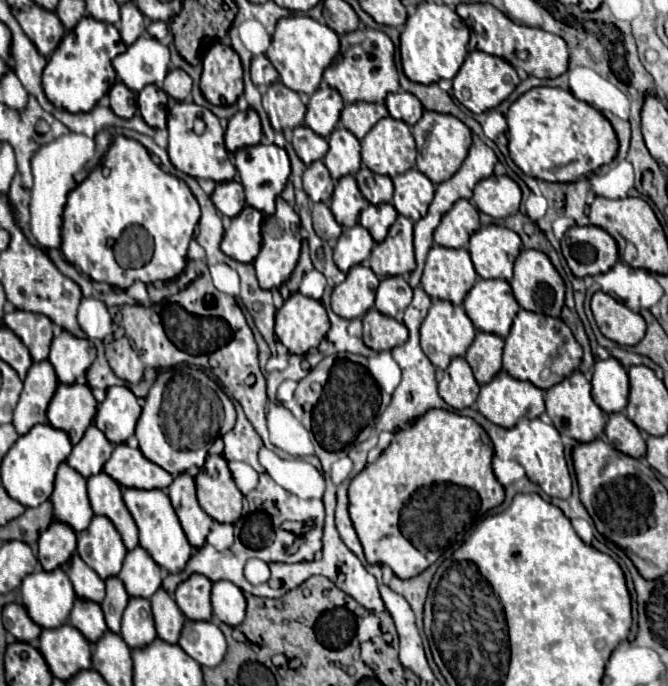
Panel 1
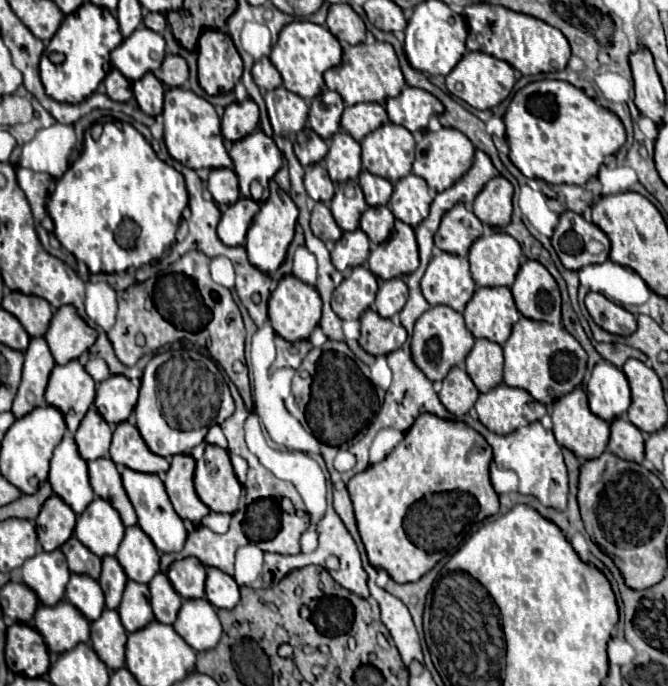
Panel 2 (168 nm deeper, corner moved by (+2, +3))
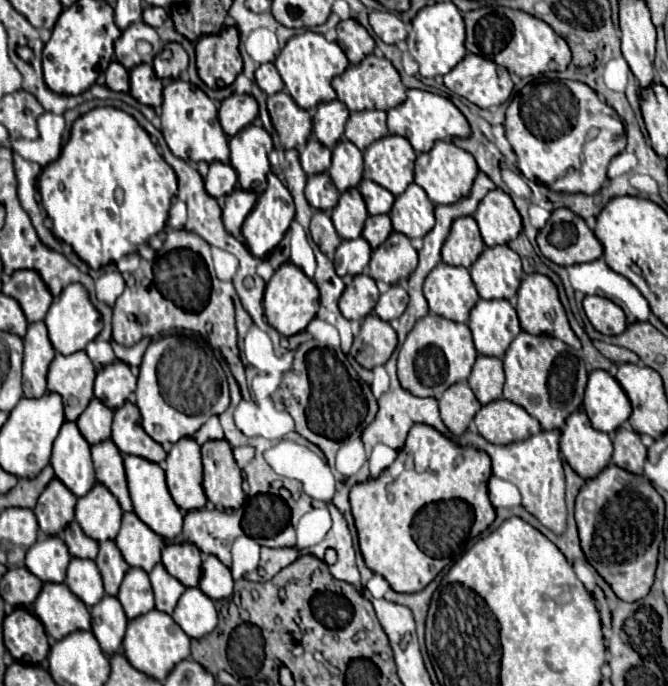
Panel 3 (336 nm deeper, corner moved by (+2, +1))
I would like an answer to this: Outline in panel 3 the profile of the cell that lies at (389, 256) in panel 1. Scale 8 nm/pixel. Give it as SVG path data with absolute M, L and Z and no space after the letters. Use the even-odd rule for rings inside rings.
M392 233L378 249L372 251L370 277L382 279L388 285L396 285L400 279L412 275L418 265L418 251L412 247L404 233Z

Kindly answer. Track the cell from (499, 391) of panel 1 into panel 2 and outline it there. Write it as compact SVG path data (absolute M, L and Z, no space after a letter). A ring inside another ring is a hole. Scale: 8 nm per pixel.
M502 383L478 397L476 413L488 431L508 435L520 427L540 421L548 409L522 389L514 389Z

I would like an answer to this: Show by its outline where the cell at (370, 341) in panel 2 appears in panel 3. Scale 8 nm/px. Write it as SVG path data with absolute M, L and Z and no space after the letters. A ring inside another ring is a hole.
M368 315L362 321L362 329L352 345L352 357L366 369L384 365L398 345L398 335L390 323L382 321L378 315Z

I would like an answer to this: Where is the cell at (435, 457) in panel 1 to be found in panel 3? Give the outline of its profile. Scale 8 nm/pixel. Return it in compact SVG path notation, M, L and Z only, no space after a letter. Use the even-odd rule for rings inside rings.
M424 423L414 425L396 461L376 479L356 483L350 489L366 567L382 575L398 593L422 591L452 563L456 547L462 553L466 541L478 537L496 519L488 499L490 475L488 453L476 451L476 447L460 447Z

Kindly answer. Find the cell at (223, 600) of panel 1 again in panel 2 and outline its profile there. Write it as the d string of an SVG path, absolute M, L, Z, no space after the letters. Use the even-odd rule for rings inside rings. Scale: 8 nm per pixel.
M208 567L208 571L206 571L206 599L218 609L232 609L240 601L236 581L228 573L224 573L216 567Z

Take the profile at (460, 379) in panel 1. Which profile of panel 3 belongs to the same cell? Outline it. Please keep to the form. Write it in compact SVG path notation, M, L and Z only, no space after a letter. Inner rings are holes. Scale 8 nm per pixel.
M464 381L448 387L448 391L444 391L444 395L438 399L438 405L444 425L454 435L462 435L468 423L474 419L476 411L480 409L480 401L472 393L470 385Z

